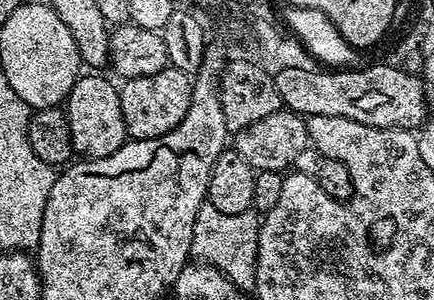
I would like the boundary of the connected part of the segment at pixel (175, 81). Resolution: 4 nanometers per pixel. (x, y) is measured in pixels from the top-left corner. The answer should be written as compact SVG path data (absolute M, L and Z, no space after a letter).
M171 66L158 70L158 74L146 74L146 78L124 80L119 85L122 102L122 118L126 122L126 130L133 140L158 138L162 134L170 134L182 118L186 118L186 110L192 105L193 77L182 70Z

